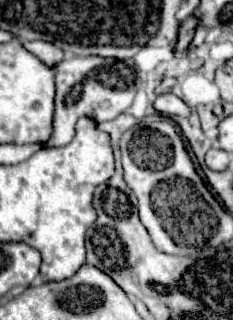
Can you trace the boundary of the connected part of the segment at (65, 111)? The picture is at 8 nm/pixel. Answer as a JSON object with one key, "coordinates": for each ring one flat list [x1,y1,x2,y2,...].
{"coordinates":[[73,57,61,61,55,67,55,119,53,119,53,137,45,147,61,147,71,143,75,137,75,123,79,117,91,117,95,123,111,121,133,103,133,97,139,89,137,69,131,59,113,59,113,57]]}

